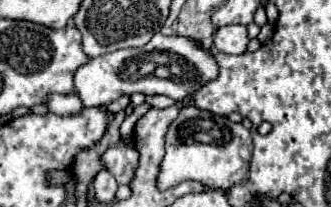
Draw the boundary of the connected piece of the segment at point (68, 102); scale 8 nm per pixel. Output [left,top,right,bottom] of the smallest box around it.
[45,93,83,115]

